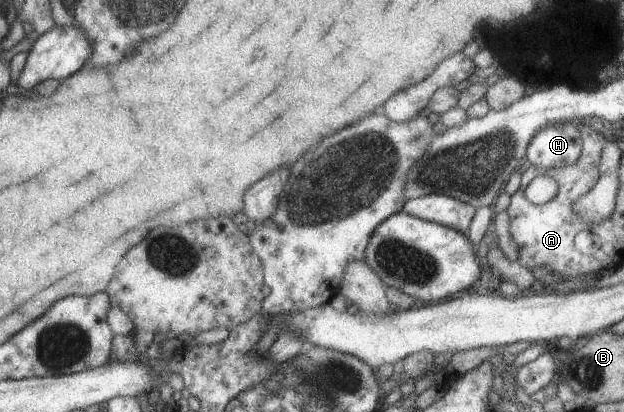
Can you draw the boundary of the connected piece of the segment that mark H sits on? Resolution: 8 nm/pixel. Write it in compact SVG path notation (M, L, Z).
M562 122L547 125L534 133L524 159L532 166L552 169L574 165L580 152L580 132L573 122Z

